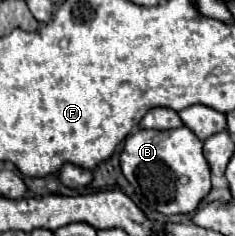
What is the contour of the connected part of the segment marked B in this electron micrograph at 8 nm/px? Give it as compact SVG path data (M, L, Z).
M186 126L176 130L138 130L124 142L120 166L126 180L134 186L134 194L146 208L172 216L192 214L212 190L210 166L202 154L202 140Z

